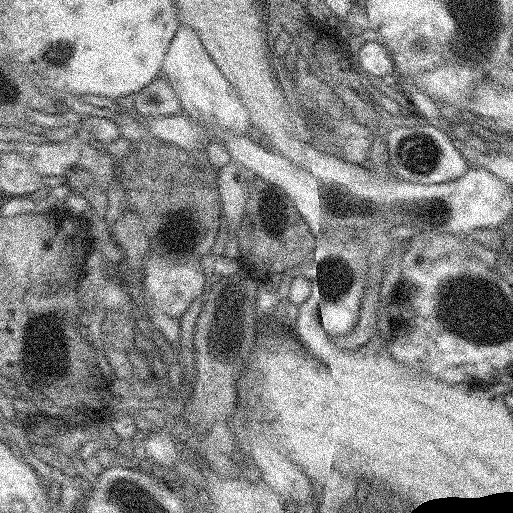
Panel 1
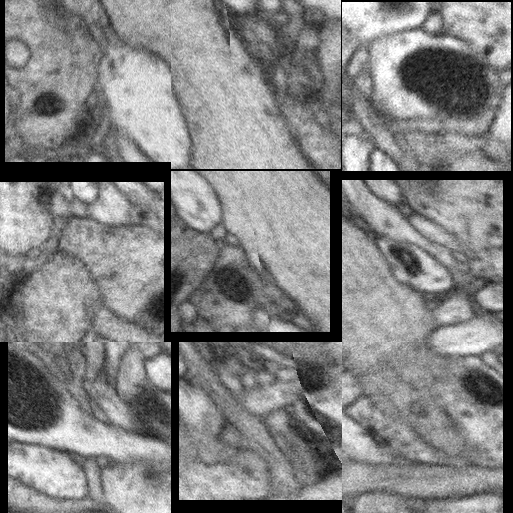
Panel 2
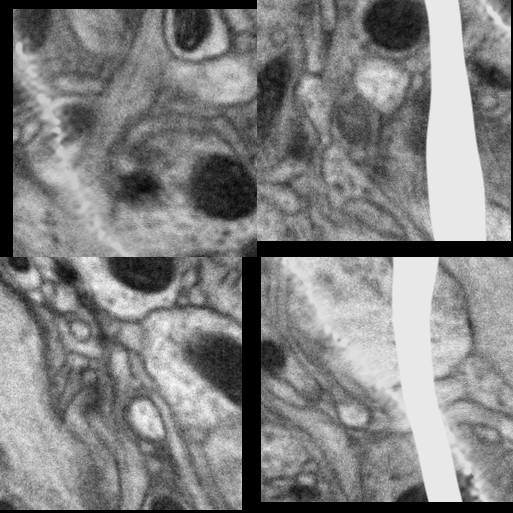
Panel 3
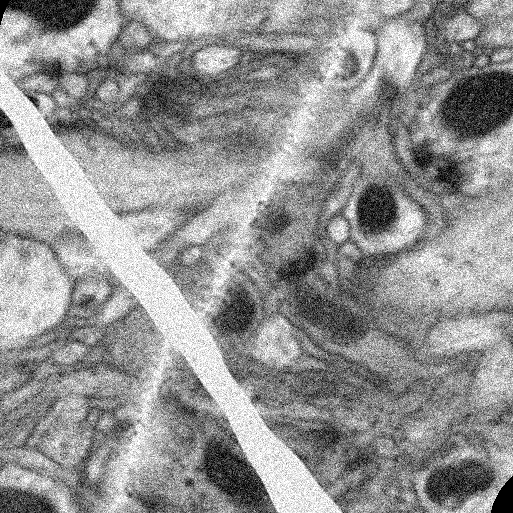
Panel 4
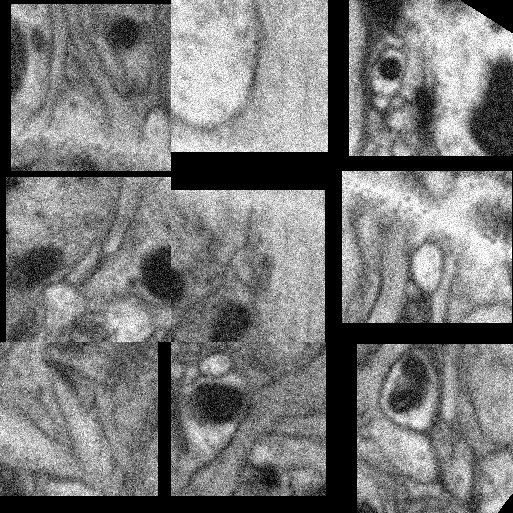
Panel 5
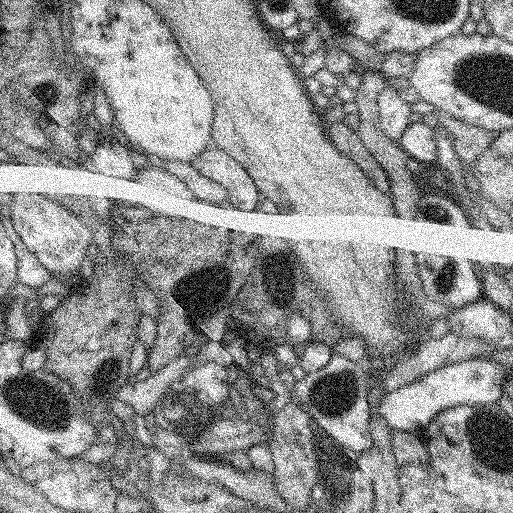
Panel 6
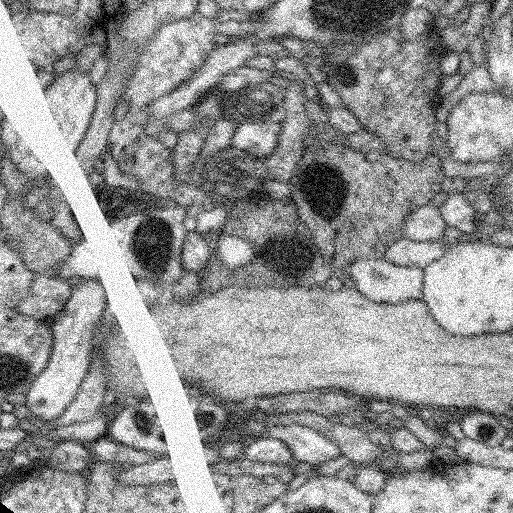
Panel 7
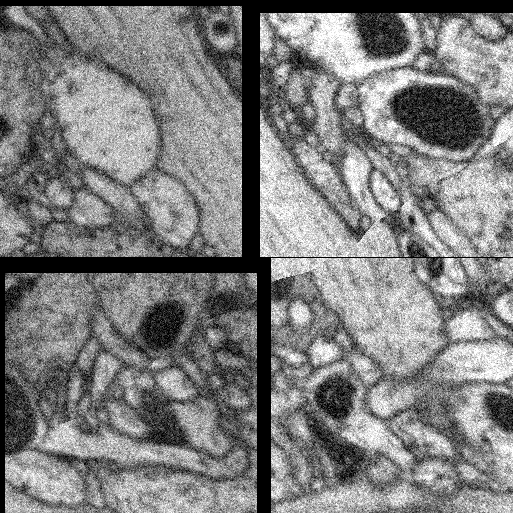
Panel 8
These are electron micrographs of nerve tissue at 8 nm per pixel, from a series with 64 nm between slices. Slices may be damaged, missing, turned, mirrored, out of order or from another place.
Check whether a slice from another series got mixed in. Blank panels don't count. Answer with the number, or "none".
none

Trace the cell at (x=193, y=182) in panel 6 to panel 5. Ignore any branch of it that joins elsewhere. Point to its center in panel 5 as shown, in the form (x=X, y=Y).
(x=211, y=213)

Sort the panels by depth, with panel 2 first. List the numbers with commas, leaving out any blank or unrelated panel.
2, 8, 7, 6, 5, 3, 4, 1

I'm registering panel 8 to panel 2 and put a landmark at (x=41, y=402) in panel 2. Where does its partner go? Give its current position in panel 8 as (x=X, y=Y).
(x=20, y=424)

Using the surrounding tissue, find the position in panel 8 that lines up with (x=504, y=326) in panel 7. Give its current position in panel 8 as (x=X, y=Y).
(x=116, y=75)

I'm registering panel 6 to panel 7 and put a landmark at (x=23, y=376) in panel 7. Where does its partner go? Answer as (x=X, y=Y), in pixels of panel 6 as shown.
(x=488, y=422)

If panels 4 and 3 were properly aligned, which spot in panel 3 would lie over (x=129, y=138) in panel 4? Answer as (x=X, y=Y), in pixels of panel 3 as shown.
(x=47, y=370)

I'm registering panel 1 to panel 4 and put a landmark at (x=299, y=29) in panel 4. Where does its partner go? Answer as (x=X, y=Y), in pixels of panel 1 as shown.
(x=436, y=99)

